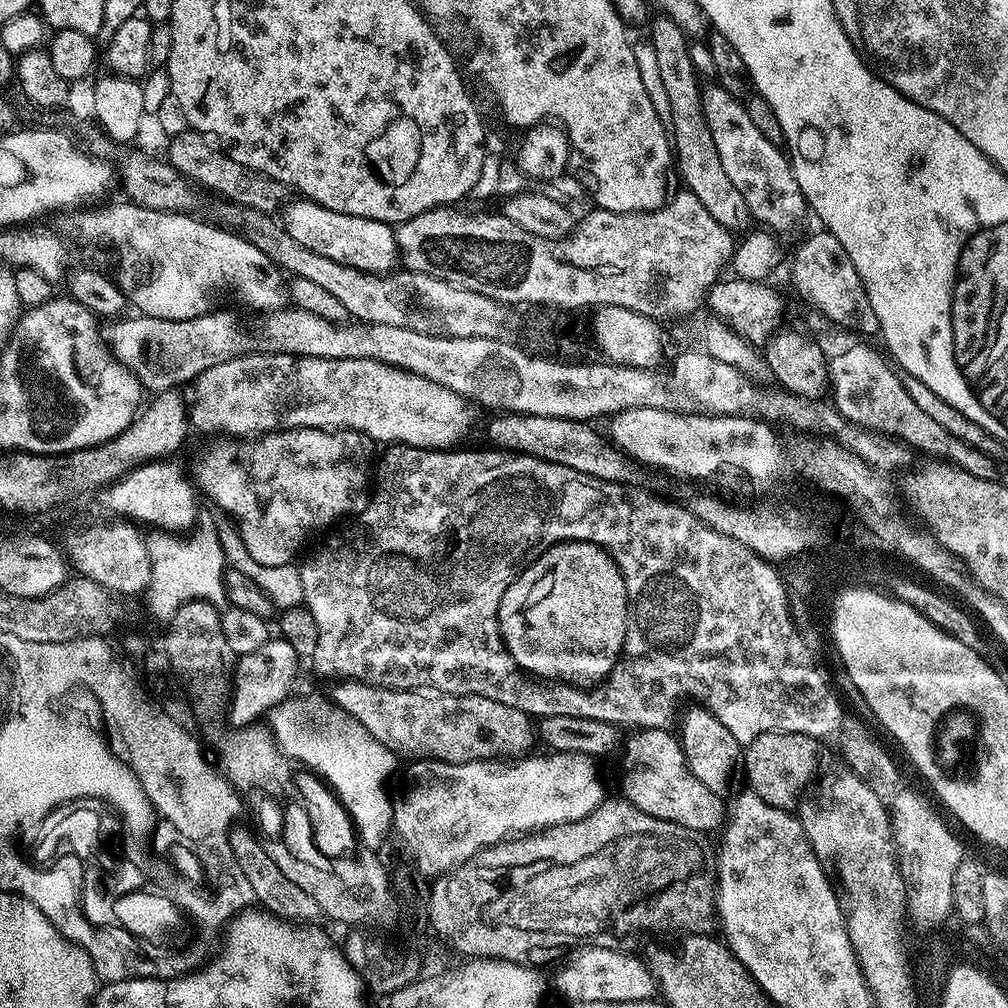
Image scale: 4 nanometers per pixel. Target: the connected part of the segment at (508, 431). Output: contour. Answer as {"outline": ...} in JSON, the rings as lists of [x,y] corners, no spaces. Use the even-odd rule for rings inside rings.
{"outline":[[[496,414],[488,424],[488,436],[495,447],[513,454],[537,456],[540,460],[550,460],[555,464],[570,466],[582,474],[590,474],[595,480],[631,481],[633,461],[616,446],[607,435],[592,429],[591,423],[583,420],[567,420],[566,418],[550,418],[549,416],[530,416],[527,414]]]}

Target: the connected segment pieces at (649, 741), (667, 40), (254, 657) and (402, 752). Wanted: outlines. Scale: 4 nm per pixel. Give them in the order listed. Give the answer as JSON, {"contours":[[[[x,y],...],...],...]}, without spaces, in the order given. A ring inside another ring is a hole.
{"contours":[[[[645,728],[637,731],[628,740],[628,756],[632,759],[632,765],[624,776],[623,799],[629,800],[638,806],[640,810],[666,822],[674,822],[680,826],[686,826],[690,830],[698,830],[705,834],[712,834],[712,831],[723,829],[726,824],[726,804],[722,796],[709,787],[704,786],[691,772],[687,759],[684,756],[681,741],[671,736],[668,728]]],[[[657,15],[655,19],[651,21],[653,24],[650,42],[654,46],[666,98],[670,98],[670,114],[666,120],[670,125],[675,171],[680,171],[680,176],[684,179],[683,187],[694,193],[702,206],[706,206],[710,218],[714,218],[718,226],[727,228],[733,234],[747,233],[754,224],[750,206],[746,206],[746,198],[742,198],[741,192],[726,175],[722,158],[718,158],[718,146],[714,146],[714,138],[710,135],[710,126],[706,126],[706,114],[702,114],[700,93],[702,80],[692,65],[689,37],[685,36],[678,26],[674,26],[670,18]]],[[[269,638],[265,644],[258,646],[258,650],[250,650],[250,654],[239,657],[234,664],[234,691],[230,696],[231,723],[236,726],[255,723],[287,699],[300,672],[299,663],[301,661],[294,658],[290,642],[279,638]]],[[[341,680],[331,687],[331,701],[364,726],[381,746],[395,752],[400,758],[417,756],[420,760],[428,760],[427,762],[465,764],[475,760],[500,762],[503,761],[500,760],[503,756],[516,758],[533,751],[533,717],[522,710],[516,710],[514,706],[494,702],[494,698],[482,698],[478,694],[455,696],[449,692],[439,692],[437,688],[379,688],[357,680]]]]}

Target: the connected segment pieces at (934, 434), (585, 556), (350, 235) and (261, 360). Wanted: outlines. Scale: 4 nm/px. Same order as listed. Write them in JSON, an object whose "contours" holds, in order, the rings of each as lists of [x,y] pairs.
{"contours":[[[[860,343],[864,344],[852,344],[849,348],[842,349],[836,357],[833,355],[828,365],[830,396],[831,399],[836,399],[835,411],[849,425],[891,436],[913,449],[925,448],[928,452],[937,452],[940,455],[937,457],[947,458],[976,478],[995,481],[1001,479],[1001,465],[995,458],[974,446],[963,444],[958,438],[942,430],[942,426],[938,426],[938,422],[927,416],[919,408],[918,402],[914,402],[914,398],[910,398],[901,373],[893,367],[889,357],[879,347],[871,348],[868,345],[871,343]]],[[[581,540],[564,541],[543,552],[502,594],[498,617],[501,637],[514,662],[549,682],[590,688],[605,680],[619,662],[628,625],[628,591],[618,567],[604,548]]],[[[303,198],[289,199],[283,205],[283,212],[282,223],[290,238],[294,238],[294,242],[302,242],[306,250],[322,254],[322,258],[334,258],[334,262],[354,266],[363,272],[383,274],[397,267],[398,249],[393,225],[383,224],[374,218],[338,214],[338,210],[326,210],[326,206]]],[[[251,351],[248,355],[241,355],[221,365],[211,366],[206,369],[194,381],[196,387],[196,397],[190,404],[190,424],[193,424],[200,432],[220,432],[216,434],[229,434],[234,438],[254,438],[259,434],[278,432],[286,428],[323,428],[325,430],[349,430],[351,432],[363,432],[369,440],[379,442],[399,442],[409,444],[415,448],[434,448],[437,450],[447,449],[455,440],[460,440],[468,432],[468,419],[472,412],[467,408],[469,405],[463,396],[454,390],[434,382],[430,378],[419,376],[414,372],[409,372],[405,368],[395,368],[382,361],[371,360],[370,358],[342,358],[341,360],[331,360],[324,357],[292,356],[290,353],[268,353]]]]}

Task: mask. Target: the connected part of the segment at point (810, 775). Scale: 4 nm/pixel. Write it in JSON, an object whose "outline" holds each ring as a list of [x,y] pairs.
{"outline":[[[797,732],[758,734],[758,738],[747,744],[742,752],[742,772],[748,775],[747,787],[770,806],[795,809],[801,803],[804,787],[815,778],[820,768],[820,744],[817,737]]]}

